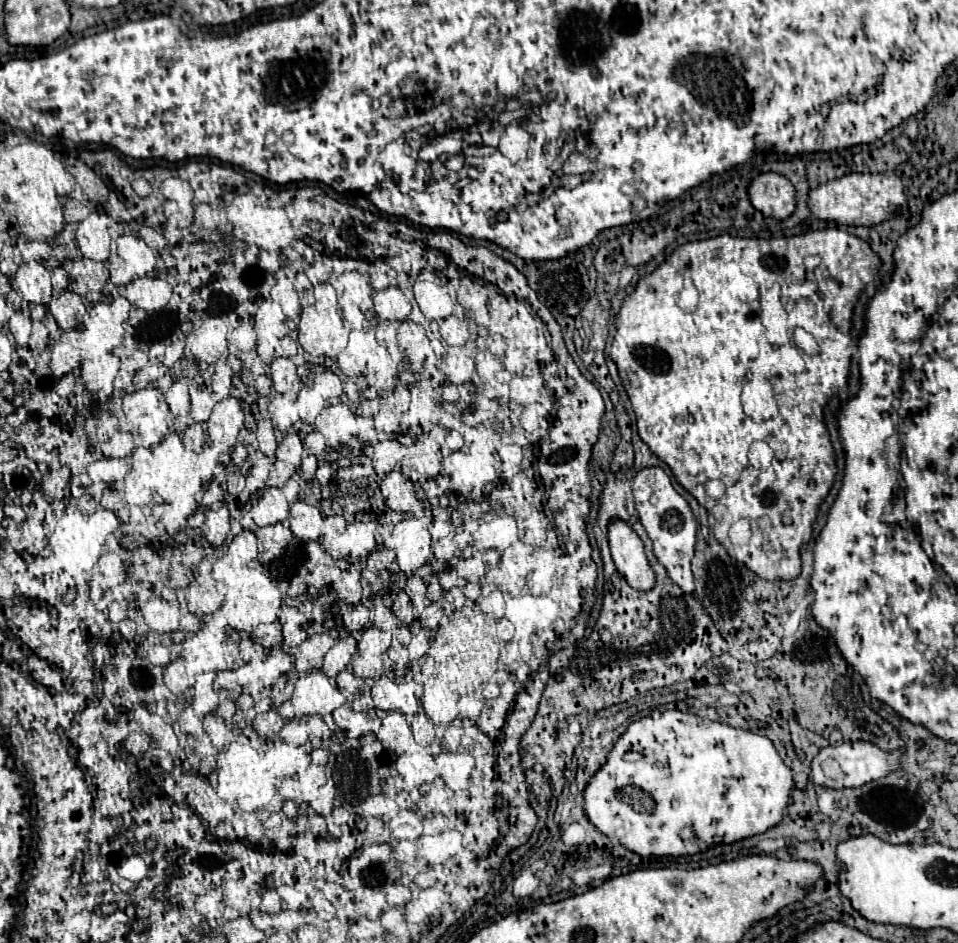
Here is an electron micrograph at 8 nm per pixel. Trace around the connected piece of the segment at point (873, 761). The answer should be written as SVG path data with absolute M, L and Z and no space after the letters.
M843 742L837 746L825 746L817 752L817 756L811 762L811 774L809 780L817 786L827 788L857 788L867 782L883 778L887 772L895 770L903 758L901 750L895 752L883 752L871 742Z

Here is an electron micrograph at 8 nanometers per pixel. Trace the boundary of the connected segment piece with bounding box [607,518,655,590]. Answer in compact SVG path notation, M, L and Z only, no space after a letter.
M619 518L609 520L609 550L617 572L635 590L651 590L655 584L653 570L645 558L641 538L631 530L631 526Z

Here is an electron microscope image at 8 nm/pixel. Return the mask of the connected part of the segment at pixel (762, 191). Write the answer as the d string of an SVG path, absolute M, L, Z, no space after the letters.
M775 172L759 174L747 188L751 204L769 218L783 220L795 210L795 190L787 178Z

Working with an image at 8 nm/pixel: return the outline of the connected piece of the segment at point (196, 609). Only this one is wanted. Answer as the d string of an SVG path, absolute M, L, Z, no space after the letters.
M198 575L190 585L190 613L197 617L206 616L219 609L224 601L224 596L218 593L215 580L210 575Z

